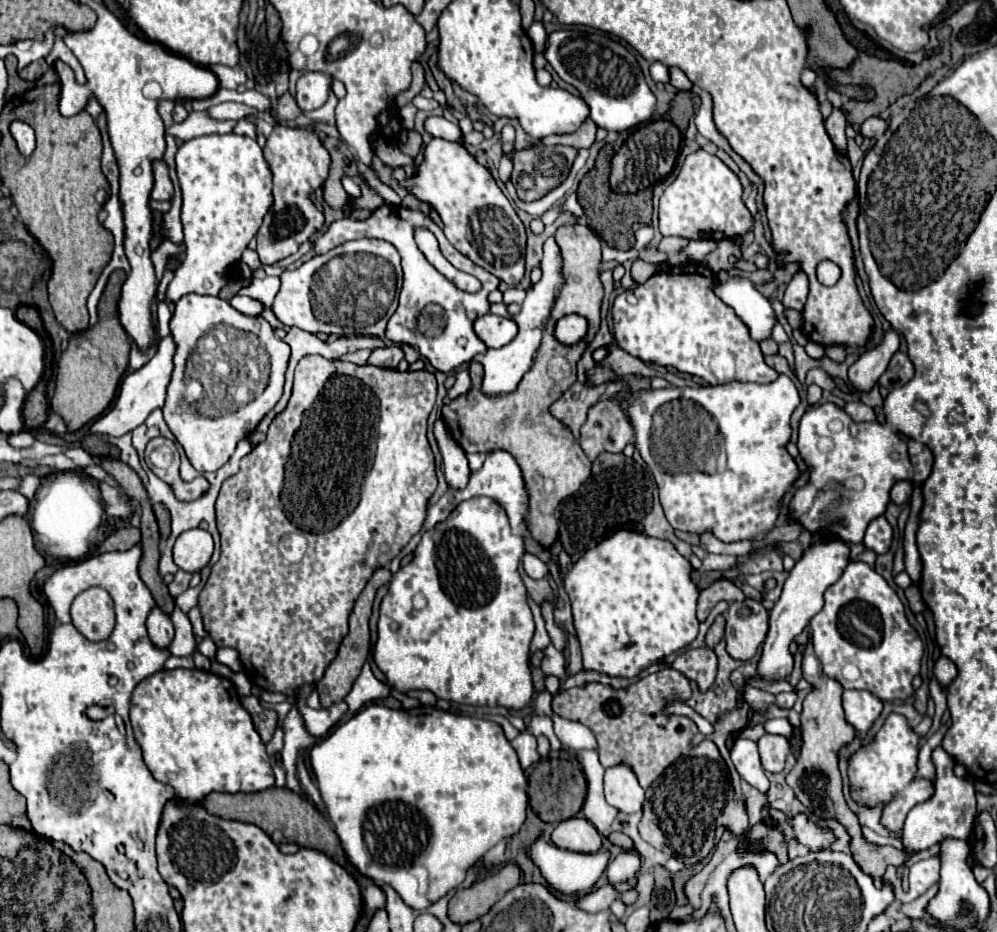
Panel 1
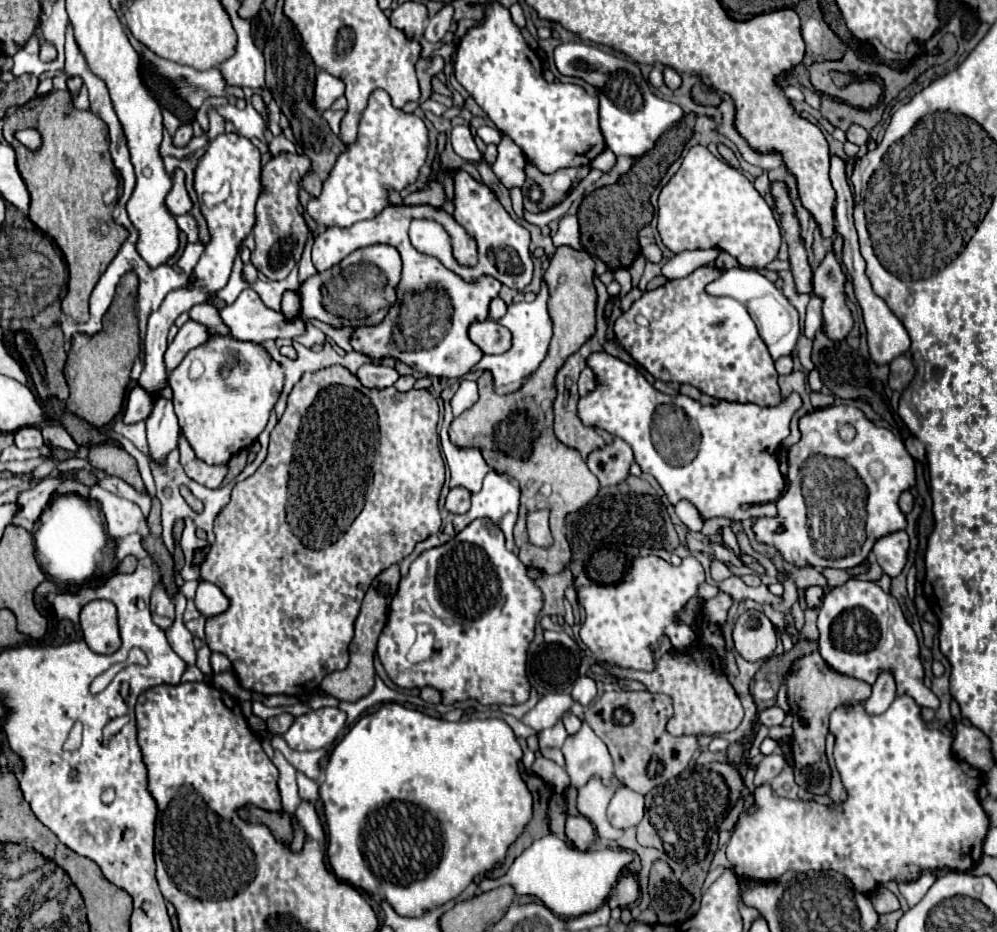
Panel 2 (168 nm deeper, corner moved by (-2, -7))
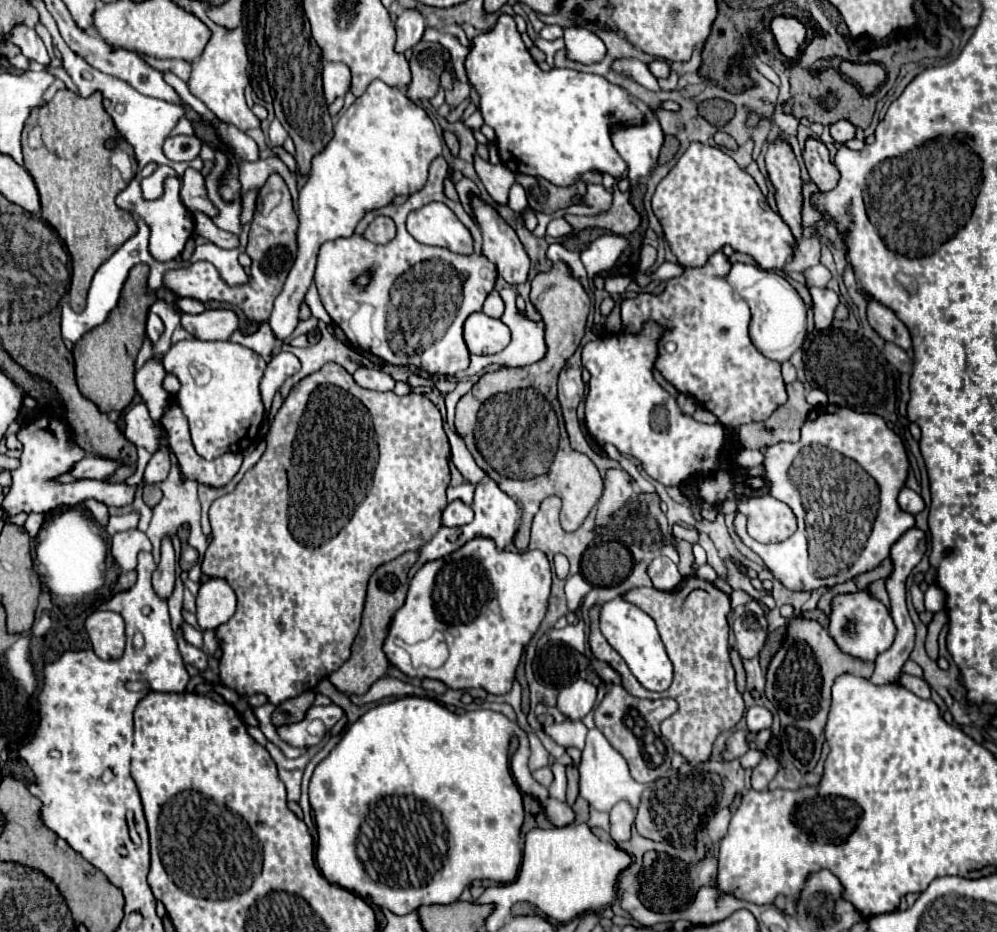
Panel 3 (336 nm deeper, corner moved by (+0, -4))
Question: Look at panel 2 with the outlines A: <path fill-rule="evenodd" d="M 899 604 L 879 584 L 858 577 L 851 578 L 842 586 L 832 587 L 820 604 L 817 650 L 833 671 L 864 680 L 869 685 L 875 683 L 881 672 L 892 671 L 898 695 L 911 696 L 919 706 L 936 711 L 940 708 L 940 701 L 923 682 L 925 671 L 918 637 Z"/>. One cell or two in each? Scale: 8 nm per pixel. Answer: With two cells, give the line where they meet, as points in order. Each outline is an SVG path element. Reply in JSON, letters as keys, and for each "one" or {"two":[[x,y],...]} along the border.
{"A":"one"}

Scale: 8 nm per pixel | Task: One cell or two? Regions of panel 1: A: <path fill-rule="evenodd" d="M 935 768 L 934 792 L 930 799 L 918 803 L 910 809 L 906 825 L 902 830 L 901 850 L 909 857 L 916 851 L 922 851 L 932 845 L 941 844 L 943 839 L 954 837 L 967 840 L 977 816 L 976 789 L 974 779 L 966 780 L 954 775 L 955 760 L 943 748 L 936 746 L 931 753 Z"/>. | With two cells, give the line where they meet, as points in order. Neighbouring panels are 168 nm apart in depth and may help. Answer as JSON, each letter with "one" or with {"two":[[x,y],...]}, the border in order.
{"A":"one"}

